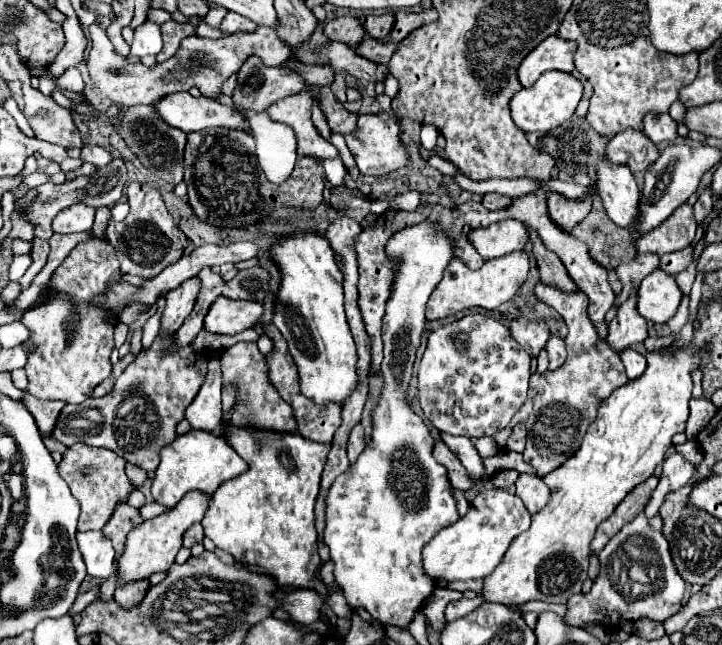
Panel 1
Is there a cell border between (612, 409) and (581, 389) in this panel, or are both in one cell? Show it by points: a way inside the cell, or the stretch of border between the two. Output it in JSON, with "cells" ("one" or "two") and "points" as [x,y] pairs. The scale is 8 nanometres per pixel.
{"cells":"two","points":[[583,438],[586,431],[588,431],[588,427],[592,424],[592,419],[596,417],[599,406],[615,390],[624,386],[628,381]]}

